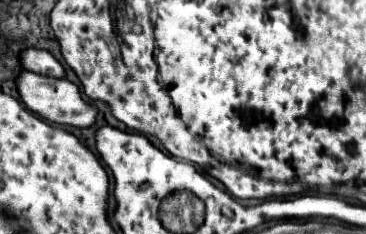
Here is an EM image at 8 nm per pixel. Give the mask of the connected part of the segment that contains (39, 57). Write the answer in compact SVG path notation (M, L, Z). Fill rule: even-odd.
M38 49L22 51L22 63L24 63L24 69L38 75L56 77L56 79L62 79L66 75L64 67L48 51L38 51Z

